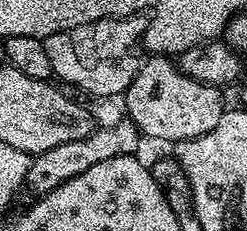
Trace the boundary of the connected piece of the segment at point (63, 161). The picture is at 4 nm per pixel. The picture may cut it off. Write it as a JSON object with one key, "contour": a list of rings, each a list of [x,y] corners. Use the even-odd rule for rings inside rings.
{"contour":[[[128,118],[121,119],[115,124],[106,124],[103,128],[95,127],[76,142],[63,142],[60,146],[52,146],[52,150],[44,150],[39,156],[33,157],[24,181],[25,191],[34,192],[35,197],[40,197],[54,190],[56,186],[68,182],[68,178],[76,178],[76,174],[84,174],[84,170],[88,170],[88,166],[96,166],[96,162],[135,155],[139,151],[137,149],[138,140],[140,141],[138,127]]]}

